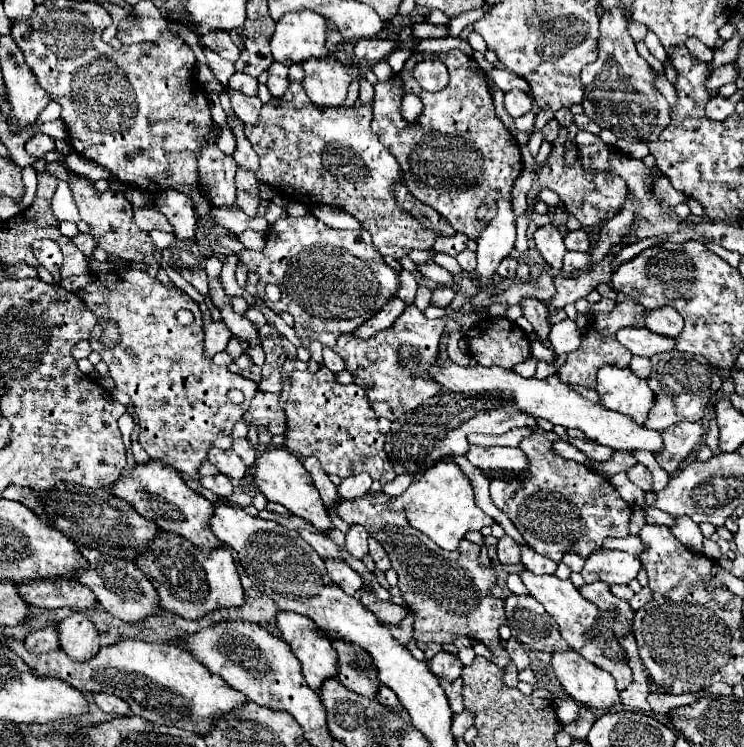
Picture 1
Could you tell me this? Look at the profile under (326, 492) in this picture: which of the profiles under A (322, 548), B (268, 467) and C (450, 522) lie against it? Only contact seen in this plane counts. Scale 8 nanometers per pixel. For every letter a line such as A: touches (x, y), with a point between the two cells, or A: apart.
A: apart
B: touches (314, 485)
C: apart

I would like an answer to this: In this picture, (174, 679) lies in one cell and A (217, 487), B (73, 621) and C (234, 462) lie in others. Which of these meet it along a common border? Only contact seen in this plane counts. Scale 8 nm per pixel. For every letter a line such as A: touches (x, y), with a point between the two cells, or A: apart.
A: apart
B: touches (76, 659)
C: apart

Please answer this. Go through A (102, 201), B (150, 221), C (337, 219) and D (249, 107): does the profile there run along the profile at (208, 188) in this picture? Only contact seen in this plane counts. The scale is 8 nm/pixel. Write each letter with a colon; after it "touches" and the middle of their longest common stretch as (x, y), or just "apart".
A: apart
B: apart
C: apart
D: apart

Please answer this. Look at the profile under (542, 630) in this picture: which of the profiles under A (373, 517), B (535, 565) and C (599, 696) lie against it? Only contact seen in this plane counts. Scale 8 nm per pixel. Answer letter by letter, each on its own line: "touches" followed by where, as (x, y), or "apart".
A: touches (504, 611)
B: apart
C: touches (560, 649)

